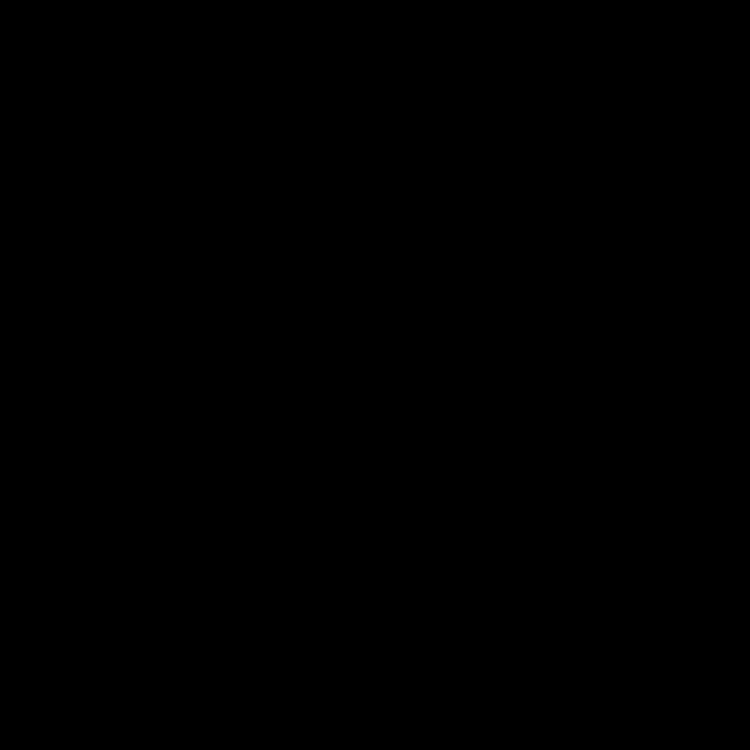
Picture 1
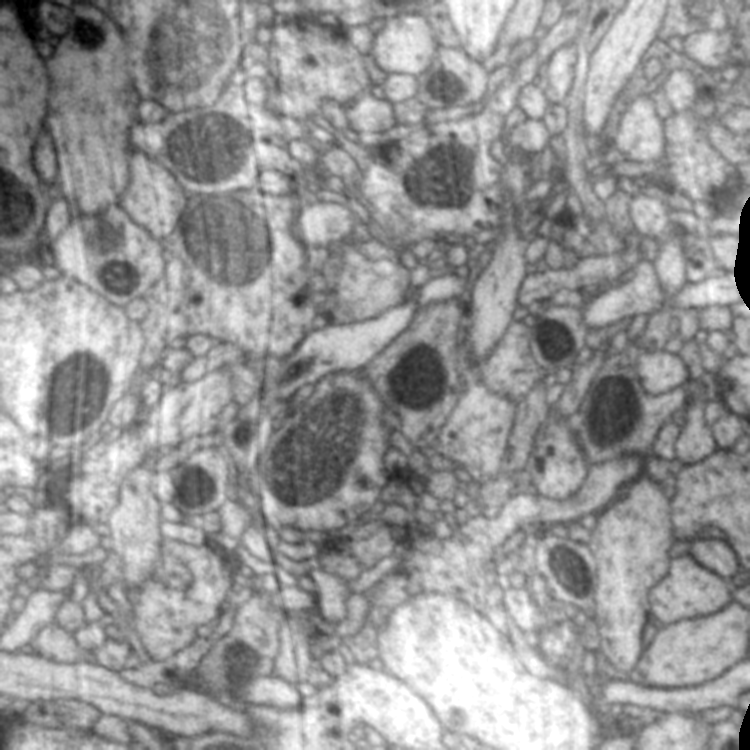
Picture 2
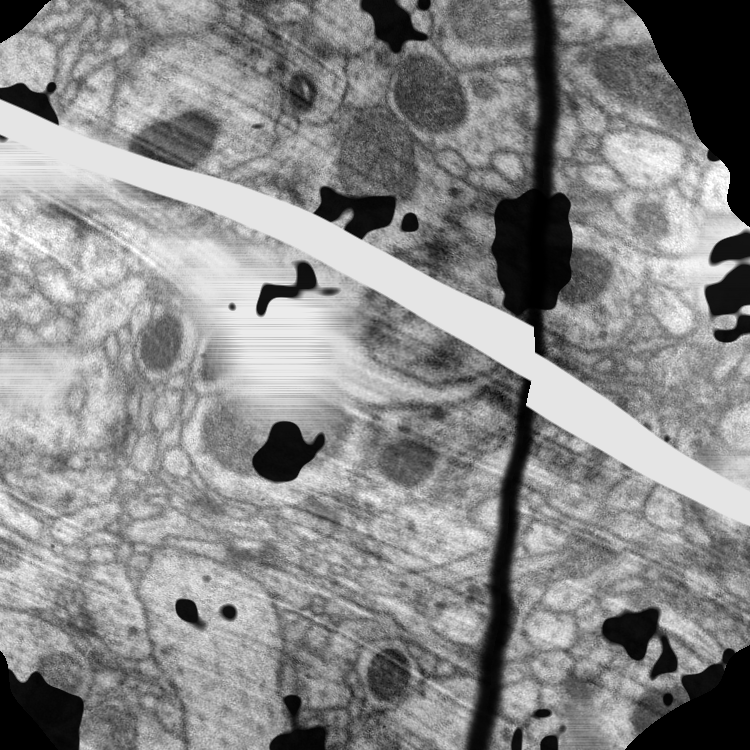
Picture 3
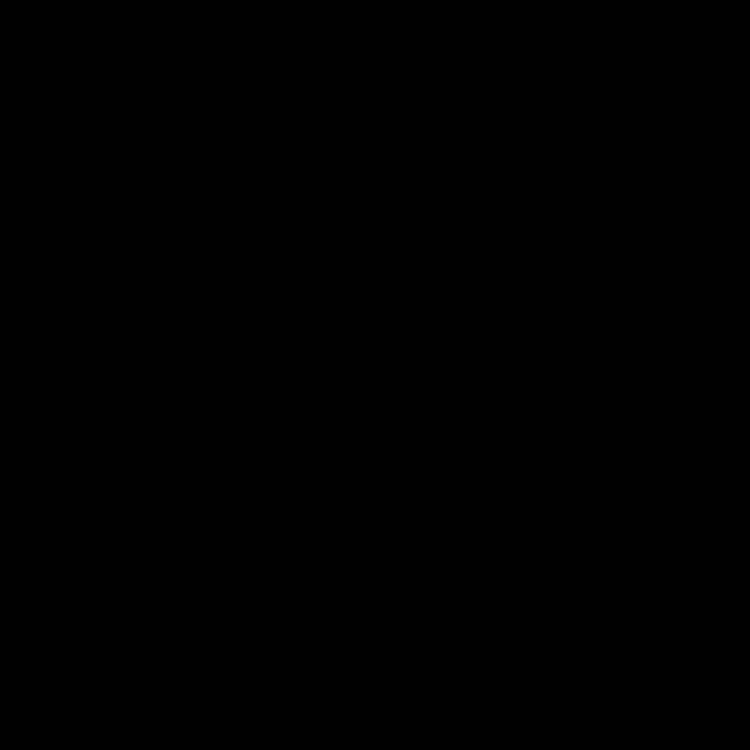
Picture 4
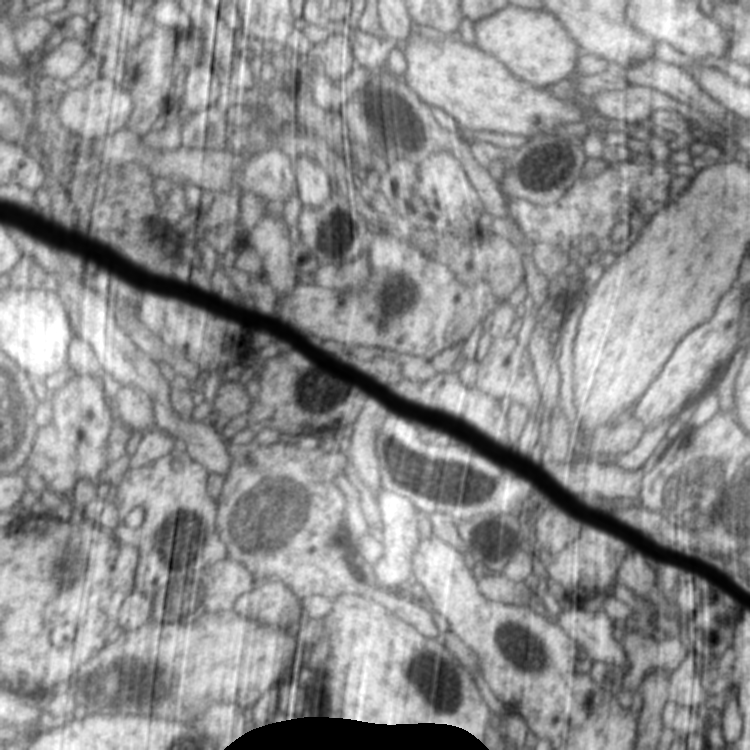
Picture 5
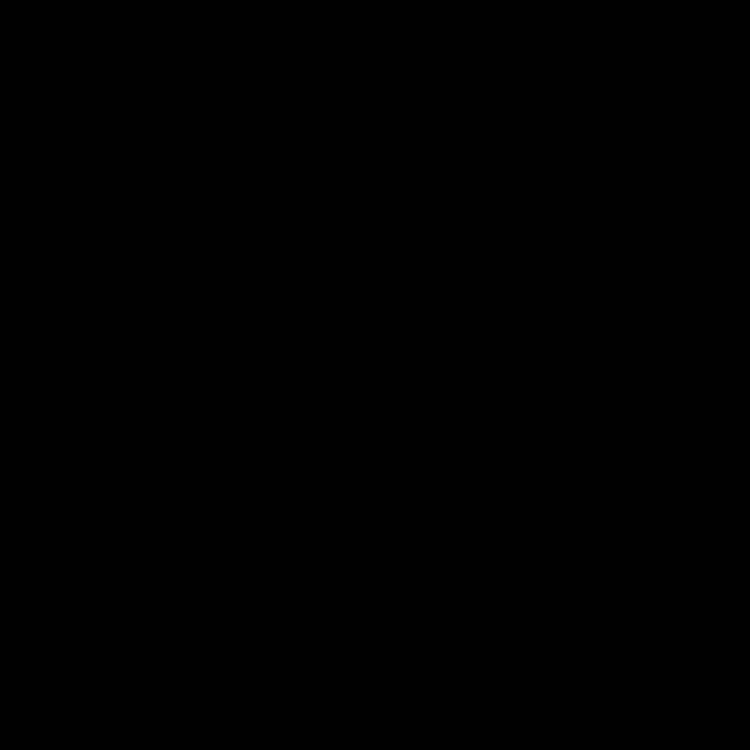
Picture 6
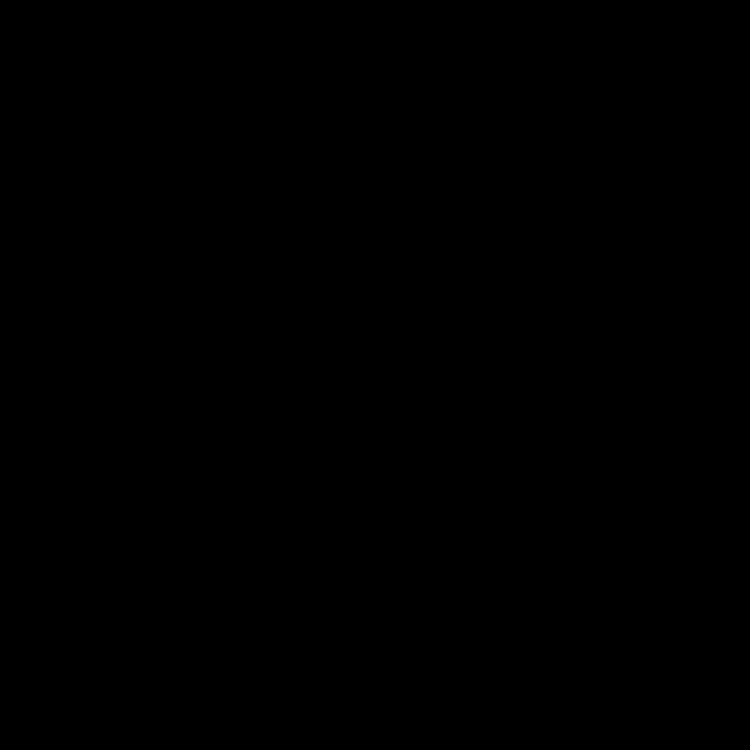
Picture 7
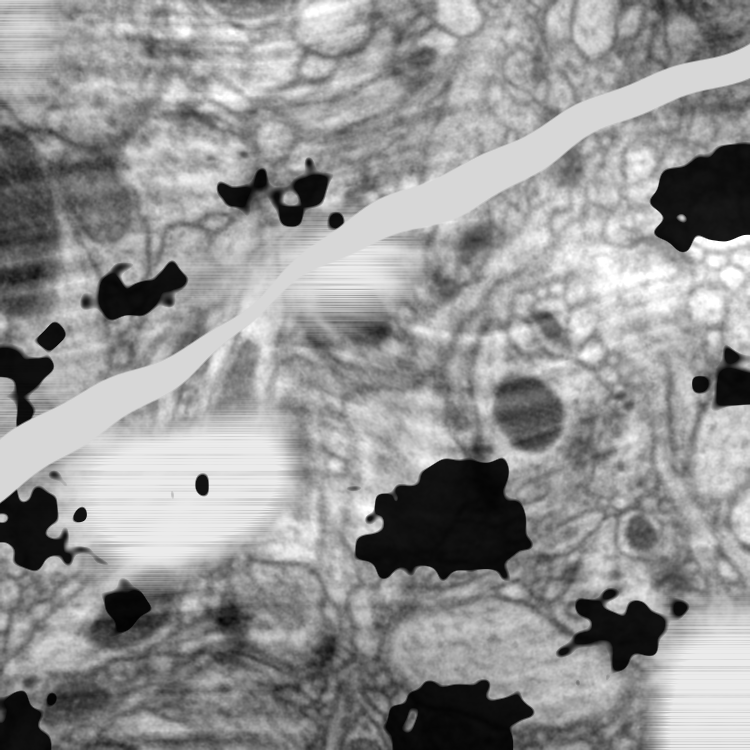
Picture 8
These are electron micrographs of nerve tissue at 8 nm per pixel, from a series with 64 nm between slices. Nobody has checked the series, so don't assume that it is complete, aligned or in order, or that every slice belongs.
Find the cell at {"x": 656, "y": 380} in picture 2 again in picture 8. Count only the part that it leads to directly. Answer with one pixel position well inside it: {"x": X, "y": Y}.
{"x": 707, "y": 308}

